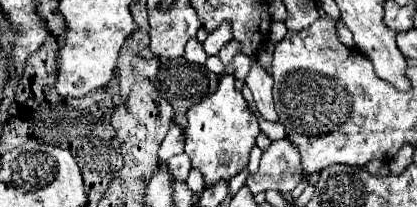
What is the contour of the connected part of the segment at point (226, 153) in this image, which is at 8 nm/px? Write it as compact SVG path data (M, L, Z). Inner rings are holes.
M233 75L221 79L219 89L205 101L189 107L185 129L185 153L191 159L191 167L199 169L205 179L205 189L219 181L229 181L249 163L249 151L261 133L257 117L249 111L247 101L235 89Z

